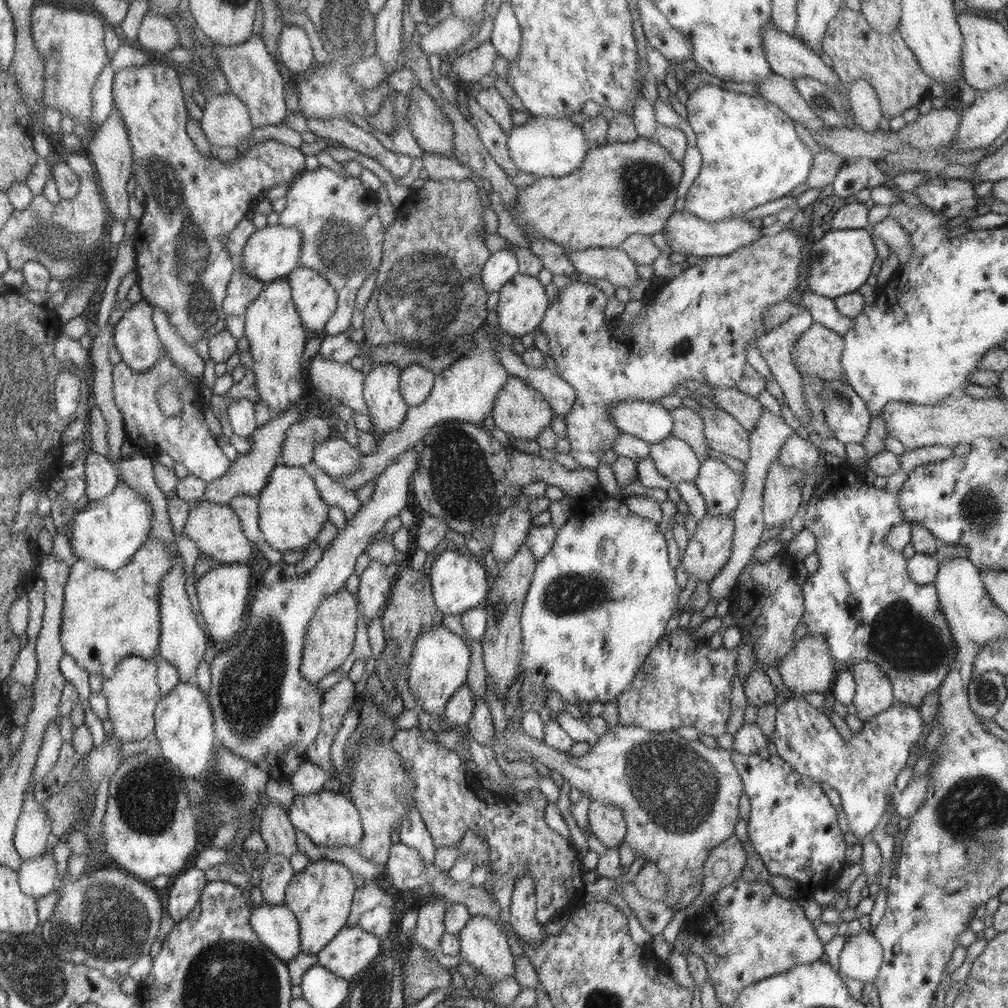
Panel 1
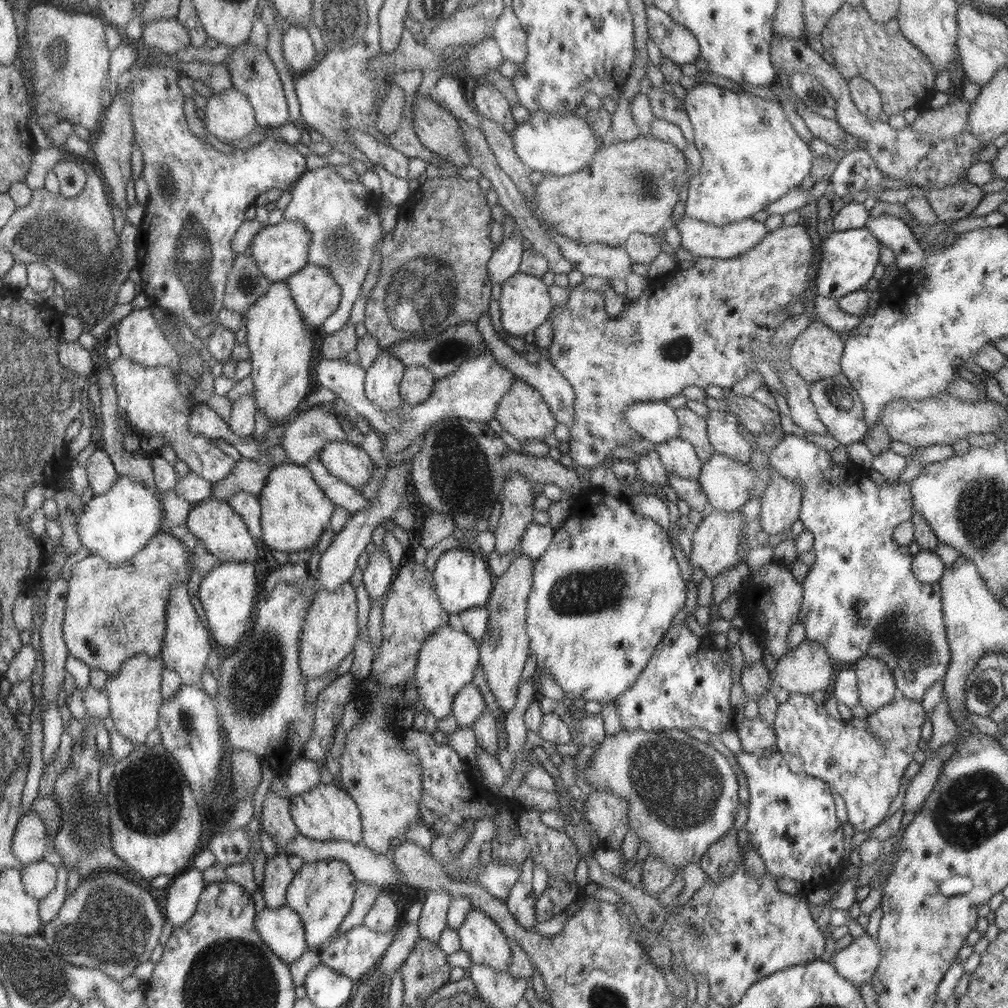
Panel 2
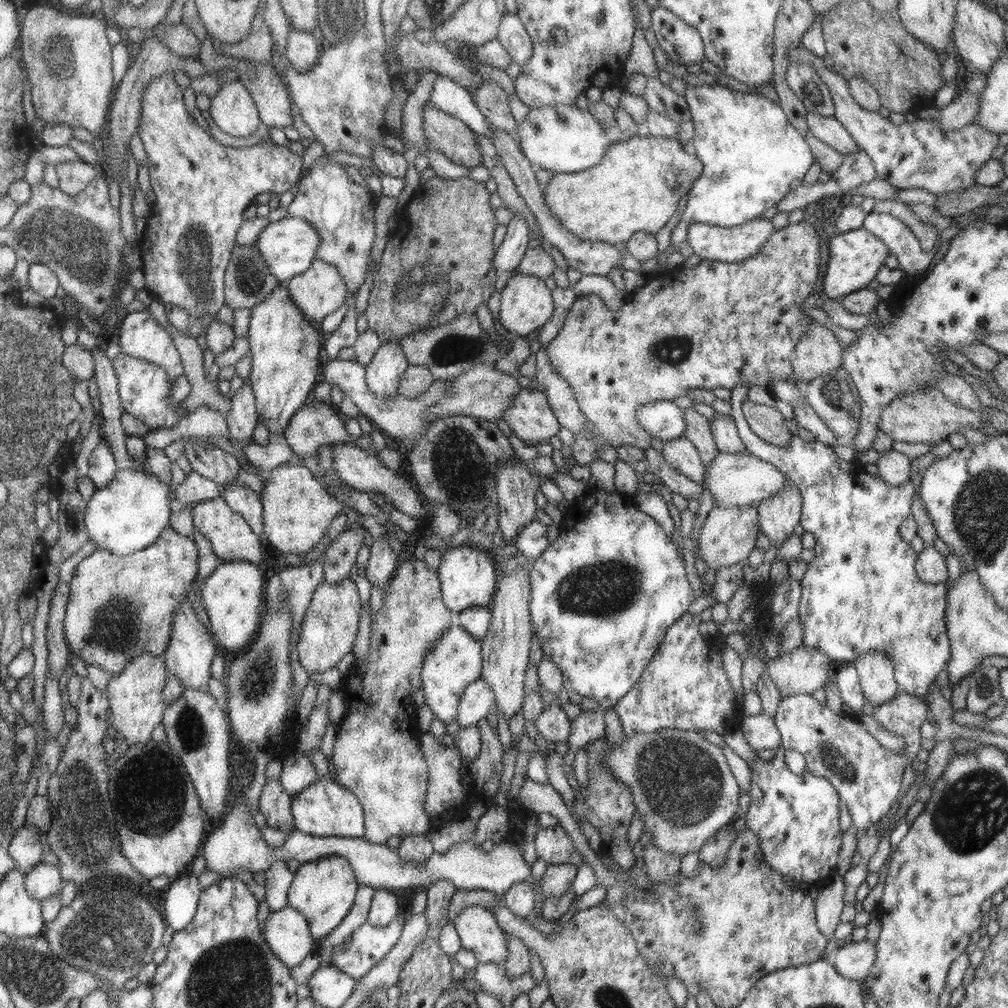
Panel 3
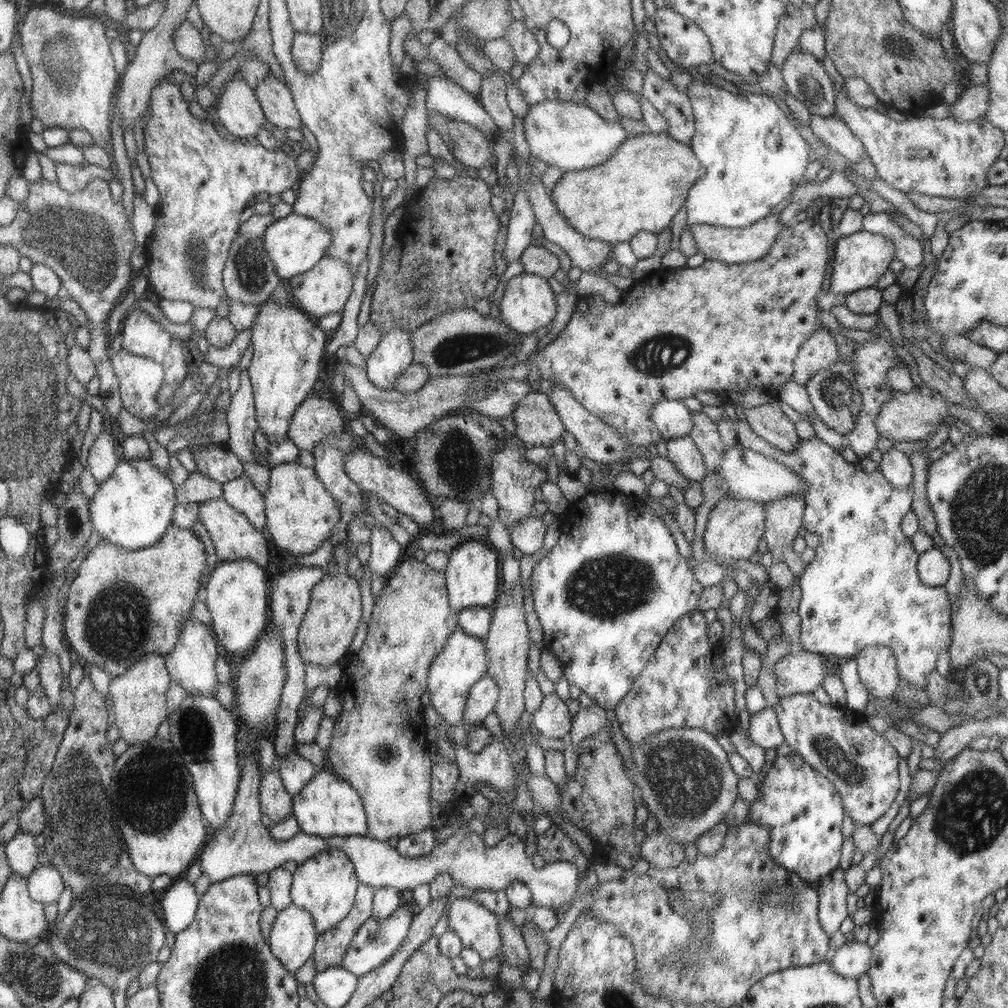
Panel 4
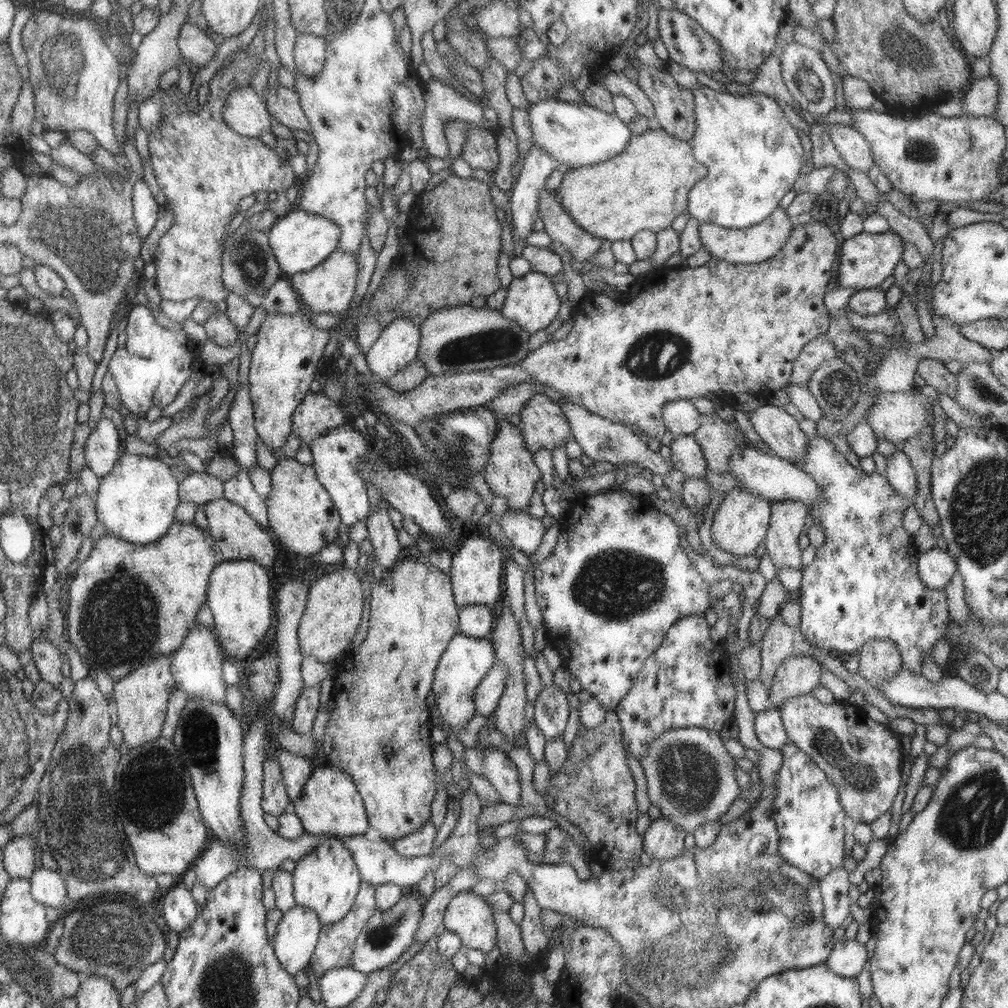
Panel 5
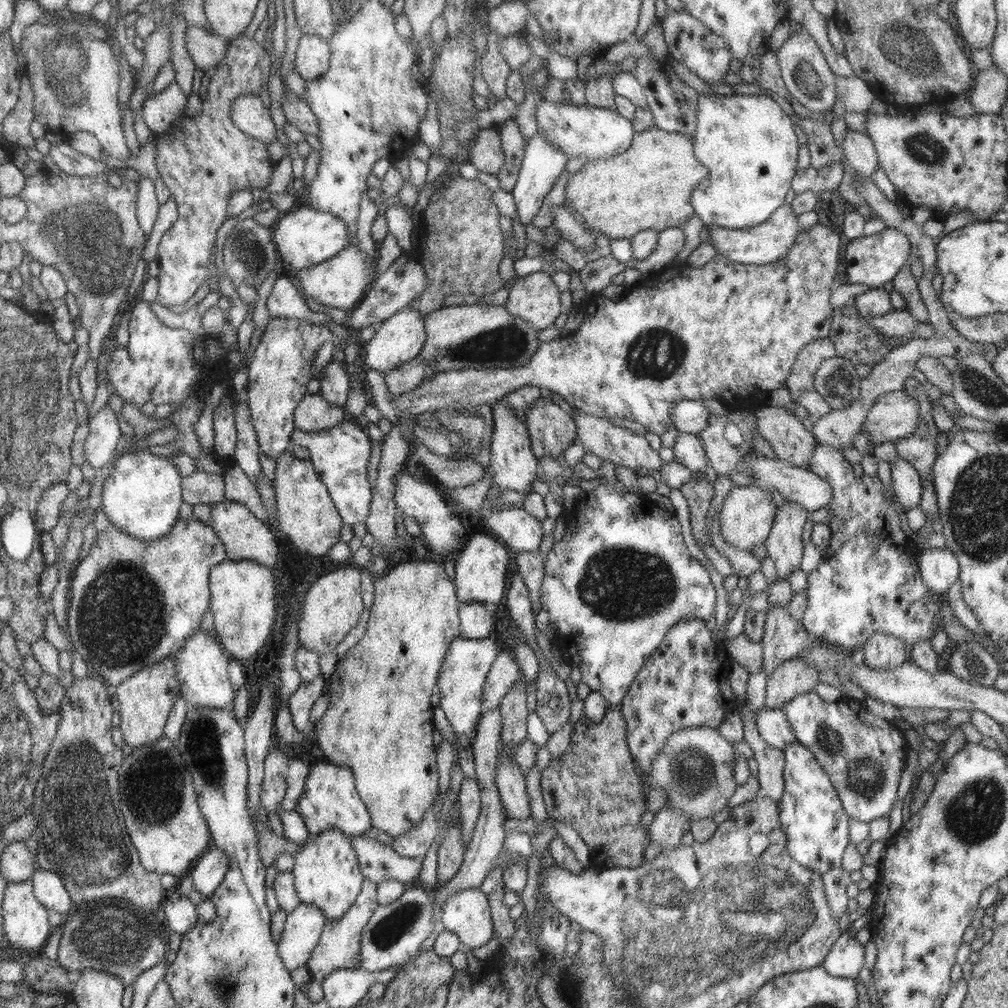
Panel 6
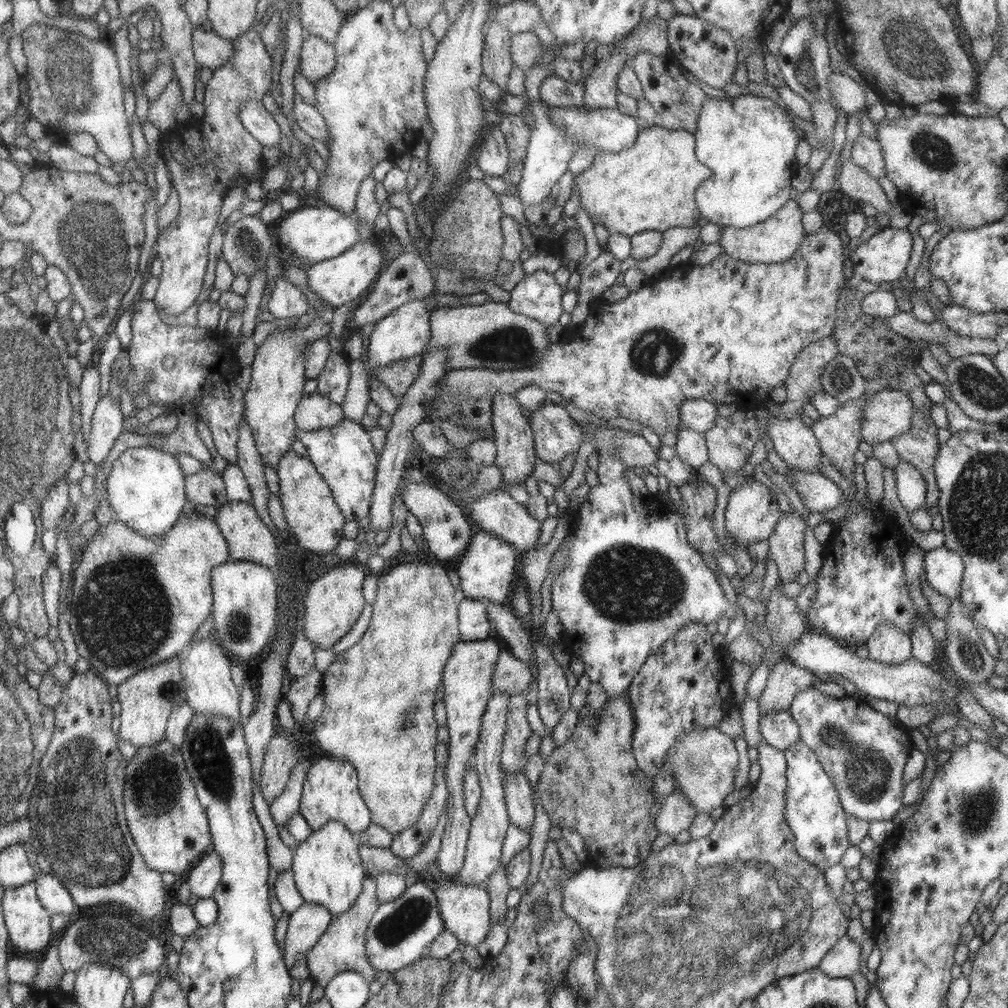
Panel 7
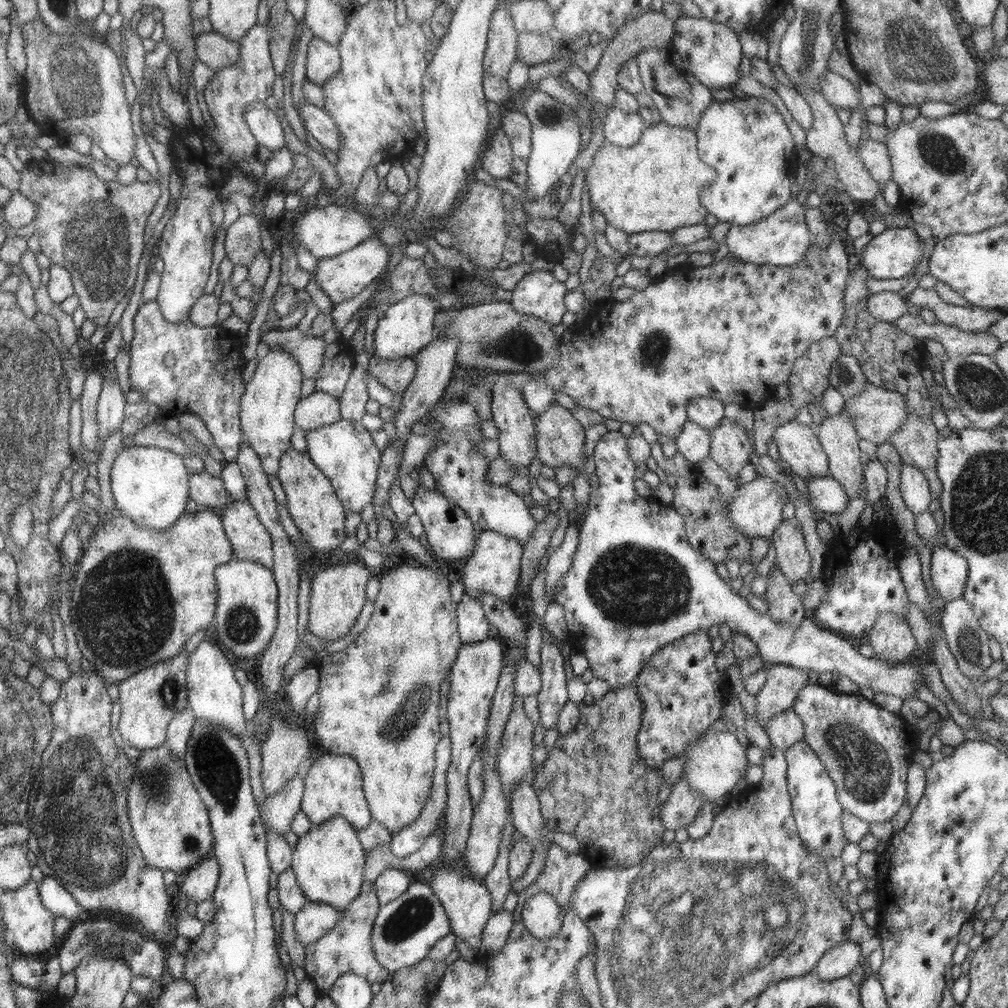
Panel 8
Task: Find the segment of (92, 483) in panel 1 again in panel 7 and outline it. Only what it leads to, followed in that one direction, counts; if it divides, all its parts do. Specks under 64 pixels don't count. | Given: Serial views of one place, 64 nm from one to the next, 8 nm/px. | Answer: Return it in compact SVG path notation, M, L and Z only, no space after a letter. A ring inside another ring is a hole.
M108 394L97 402L91 418L89 432L88 458L96 466L101 466L108 458L112 446L124 431L125 416L120 410L120 402L115 403Z

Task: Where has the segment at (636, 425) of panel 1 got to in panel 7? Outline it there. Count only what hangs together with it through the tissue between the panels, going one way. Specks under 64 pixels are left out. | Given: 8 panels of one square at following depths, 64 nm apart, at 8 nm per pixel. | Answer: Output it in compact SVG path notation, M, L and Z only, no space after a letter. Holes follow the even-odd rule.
M686 399L679 406L680 428L706 433L715 425L717 402L708 400Z

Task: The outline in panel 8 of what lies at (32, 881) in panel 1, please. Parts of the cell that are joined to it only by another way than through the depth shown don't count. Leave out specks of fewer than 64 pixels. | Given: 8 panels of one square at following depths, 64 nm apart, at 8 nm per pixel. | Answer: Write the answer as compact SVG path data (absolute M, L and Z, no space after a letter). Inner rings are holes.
M44 876L39 884L39 897L43 905L52 911L52 914L64 916L73 922L78 920L78 915L84 910L75 895L54 877Z

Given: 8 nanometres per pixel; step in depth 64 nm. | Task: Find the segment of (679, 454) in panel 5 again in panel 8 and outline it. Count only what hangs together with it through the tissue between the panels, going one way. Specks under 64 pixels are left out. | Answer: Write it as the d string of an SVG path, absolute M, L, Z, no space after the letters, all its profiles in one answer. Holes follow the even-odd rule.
M686 422L682 432L676 437L676 448L684 459L697 467L710 457L711 431L700 426L698 422Z

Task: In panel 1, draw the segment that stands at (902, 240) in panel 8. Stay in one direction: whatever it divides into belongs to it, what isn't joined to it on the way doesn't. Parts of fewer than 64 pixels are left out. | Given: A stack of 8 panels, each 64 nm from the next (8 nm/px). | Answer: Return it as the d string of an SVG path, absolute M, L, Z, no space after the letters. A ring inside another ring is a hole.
M830 229L822 238L814 240L808 250L808 291L835 299L848 292L854 293L872 274L876 250L872 233L867 229Z

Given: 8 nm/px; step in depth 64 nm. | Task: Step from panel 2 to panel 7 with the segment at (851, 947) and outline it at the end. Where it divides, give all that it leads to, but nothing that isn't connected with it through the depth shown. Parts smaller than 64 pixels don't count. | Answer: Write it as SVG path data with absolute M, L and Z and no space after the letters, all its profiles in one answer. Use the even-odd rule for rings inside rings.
M849 937L840 938L839 943L831 950L818 967L831 978L848 978L860 972L861 948Z

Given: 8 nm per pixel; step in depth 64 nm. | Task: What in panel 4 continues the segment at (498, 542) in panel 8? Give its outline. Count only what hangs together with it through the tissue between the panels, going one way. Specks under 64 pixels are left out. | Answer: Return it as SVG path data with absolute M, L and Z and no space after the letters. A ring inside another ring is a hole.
M487 539L464 540L457 544L448 556L448 564L444 570L447 579L447 588L450 594L451 606L457 612L468 607L490 607L498 598L498 556L490 550Z

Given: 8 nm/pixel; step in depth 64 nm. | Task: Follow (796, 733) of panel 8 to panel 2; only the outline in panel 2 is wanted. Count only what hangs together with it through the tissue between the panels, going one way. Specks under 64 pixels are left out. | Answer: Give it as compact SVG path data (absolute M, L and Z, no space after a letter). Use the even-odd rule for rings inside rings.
M756 717L744 719L736 728L742 750L747 753L762 753L763 750L774 750L778 736L772 723Z

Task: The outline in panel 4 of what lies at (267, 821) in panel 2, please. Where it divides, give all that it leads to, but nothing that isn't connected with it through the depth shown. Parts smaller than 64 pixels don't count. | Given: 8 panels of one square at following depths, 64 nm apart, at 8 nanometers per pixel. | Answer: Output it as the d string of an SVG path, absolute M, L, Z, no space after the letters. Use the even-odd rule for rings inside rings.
M274 765L266 771L259 784L259 802L261 814L266 814L273 824L293 816L294 796L288 794L279 771L274 770Z

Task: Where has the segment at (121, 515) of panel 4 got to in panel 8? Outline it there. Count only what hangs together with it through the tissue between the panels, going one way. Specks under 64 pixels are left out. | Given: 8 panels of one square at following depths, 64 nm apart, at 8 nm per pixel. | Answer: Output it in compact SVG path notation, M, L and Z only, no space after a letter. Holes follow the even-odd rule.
M147 446L124 447L118 451L110 474L115 512L150 531L167 530L187 514L186 506L191 498L190 478L182 456L174 452Z

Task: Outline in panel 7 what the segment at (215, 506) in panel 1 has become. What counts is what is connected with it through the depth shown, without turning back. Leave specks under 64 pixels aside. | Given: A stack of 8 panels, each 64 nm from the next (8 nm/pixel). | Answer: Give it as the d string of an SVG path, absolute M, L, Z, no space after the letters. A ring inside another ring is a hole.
M231 502L217 508L214 519L219 522L220 531L224 539L230 544L231 560L250 561L262 566L276 567L276 540L267 524L252 505L244 502Z

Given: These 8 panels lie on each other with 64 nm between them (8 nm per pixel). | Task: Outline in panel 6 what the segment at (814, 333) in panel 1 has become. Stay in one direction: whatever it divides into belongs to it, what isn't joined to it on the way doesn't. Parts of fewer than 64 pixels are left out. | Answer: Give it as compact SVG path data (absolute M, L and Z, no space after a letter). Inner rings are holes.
M829 338L812 341L799 353L784 387L787 394L785 408L788 412L792 413L791 404L797 403L797 398L803 390L813 390L813 376L820 364L834 358L837 353L834 343Z

